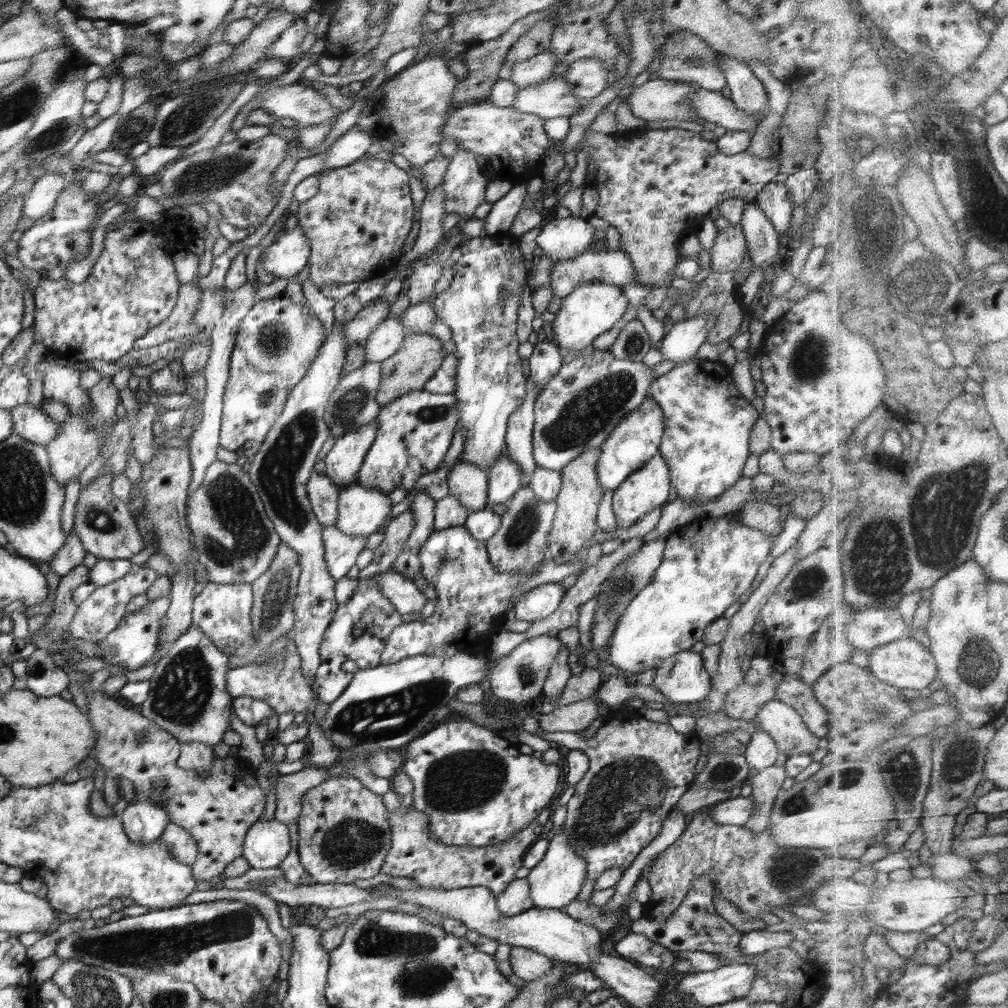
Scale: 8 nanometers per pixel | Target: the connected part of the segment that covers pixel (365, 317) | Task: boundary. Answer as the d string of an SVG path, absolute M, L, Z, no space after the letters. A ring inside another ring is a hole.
M380 297L374 304L365 306L354 318L344 325L349 348L362 345L374 332L374 329L388 316L390 303Z

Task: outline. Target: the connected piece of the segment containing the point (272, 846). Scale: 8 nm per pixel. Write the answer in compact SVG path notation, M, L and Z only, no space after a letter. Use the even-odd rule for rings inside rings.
M262 818L249 826L243 842L243 856L254 868L278 867L290 852L288 825L280 819Z

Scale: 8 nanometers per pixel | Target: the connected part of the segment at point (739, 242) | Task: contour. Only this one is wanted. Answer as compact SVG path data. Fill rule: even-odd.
M739 224L719 230L711 252L712 273L736 271L747 252L747 240Z

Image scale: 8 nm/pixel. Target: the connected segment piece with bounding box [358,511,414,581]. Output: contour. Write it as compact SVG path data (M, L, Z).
M406 511L400 516L393 518L384 530L384 540L374 550L374 558L371 563L360 570L358 580L364 581L367 578L388 572L391 570L394 560L402 552L410 533L414 527L414 516L412 512Z

